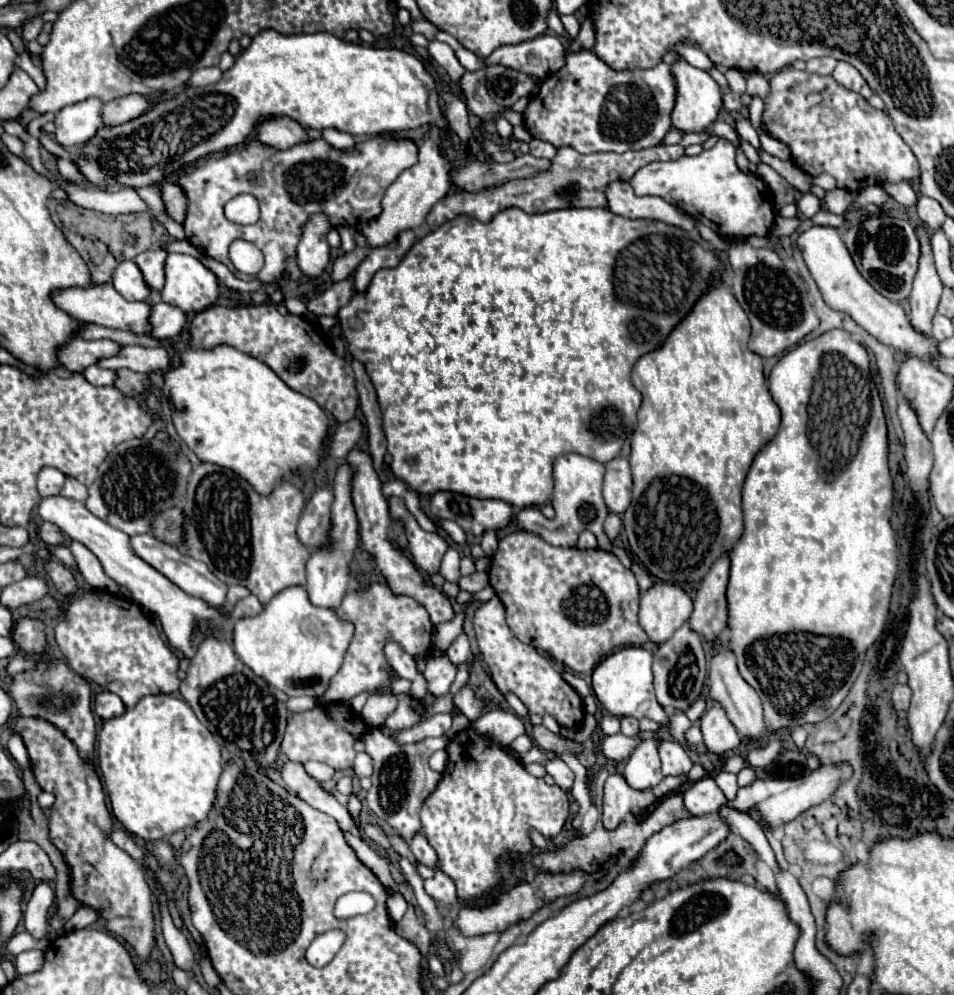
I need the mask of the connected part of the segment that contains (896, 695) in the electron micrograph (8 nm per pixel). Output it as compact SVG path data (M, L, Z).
M897 684L893 690L893 706L895 710L907 710L909 708L909 700L911 700L911 688L907 684Z

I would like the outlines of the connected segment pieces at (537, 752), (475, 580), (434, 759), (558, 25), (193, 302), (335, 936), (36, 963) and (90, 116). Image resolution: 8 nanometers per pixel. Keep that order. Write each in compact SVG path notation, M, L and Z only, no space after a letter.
M507 748L517 760L521 760L521 762L539 762L539 764L545 764L547 760L551 760L551 758L555 758L555 752L545 752L545 750L541 750L541 748L531 748L527 754L519 754L519 752L513 752L511 748Z
M475 572L475 574L471 574L471 576L461 578L457 584L459 584L461 590L467 590L467 592L473 594L473 592L481 590L481 588L487 584L487 574L485 574L485 572Z
M439 750L439 752L431 754L429 766L431 766L433 770L437 770L437 772L443 772L443 770L447 768L447 752L445 752L445 750Z
M551 10L551 12L549 12L547 24L549 24L549 28L551 28L557 36L561 36L561 38L565 38L565 40L569 40L569 34L567 34L567 30L563 30L563 22L561 22L561 18L559 18L559 12L557 12L557 10Z
M169 254L165 260L165 288L161 290L163 302L181 308L185 314L199 314L211 308L219 298L217 276L189 254Z
M329 930L317 936L307 948L307 962L317 968L329 964L333 956L339 952L339 948L343 946L343 942L345 942L345 934L341 930Z
M27 950L19 956L21 960L15 960L15 968L19 974L29 974L29 972L37 972L43 966L43 952L41 950Z
M89 98L73 106L65 106L61 112L57 112L57 142L67 148L89 142L101 126L101 106L103 104L97 98Z

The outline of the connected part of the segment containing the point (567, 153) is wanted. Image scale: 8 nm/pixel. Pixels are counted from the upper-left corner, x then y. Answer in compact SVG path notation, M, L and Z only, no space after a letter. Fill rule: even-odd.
M659 144L653 148L643 148L643 150L629 150L625 154L579 154L573 148L559 148L555 158L551 160L549 170L539 170L539 174L531 178L519 178L519 180L507 180L497 186L489 186L479 192L465 192L465 190L455 190L451 196L447 194L443 200L439 200L433 208L431 214L427 214L425 224L429 228L437 228L449 220L453 220L459 214L469 214L481 222L489 222L499 210L505 210L509 206L517 206L529 214L533 212L549 212L549 210L559 210L559 208L607 208L607 186L611 182L627 182L633 178L633 174L647 166L649 162L661 160L679 160L685 156L685 148L681 144Z

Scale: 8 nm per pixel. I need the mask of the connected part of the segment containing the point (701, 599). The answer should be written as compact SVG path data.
M725 552L721 558L713 562L711 570L701 580L701 586L695 596L695 610L689 618L691 628L709 642L715 642L717 636L727 628L727 600L725 600L727 582L729 582L729 554Z

